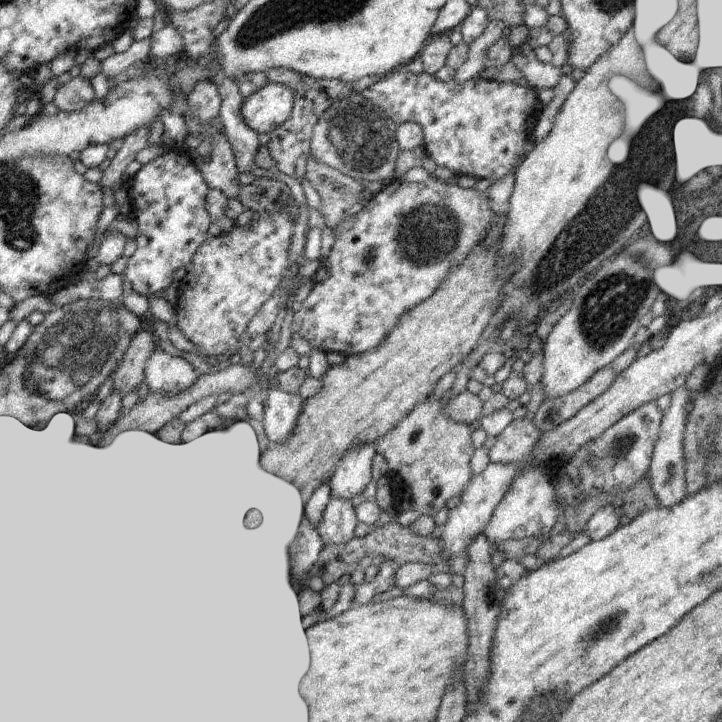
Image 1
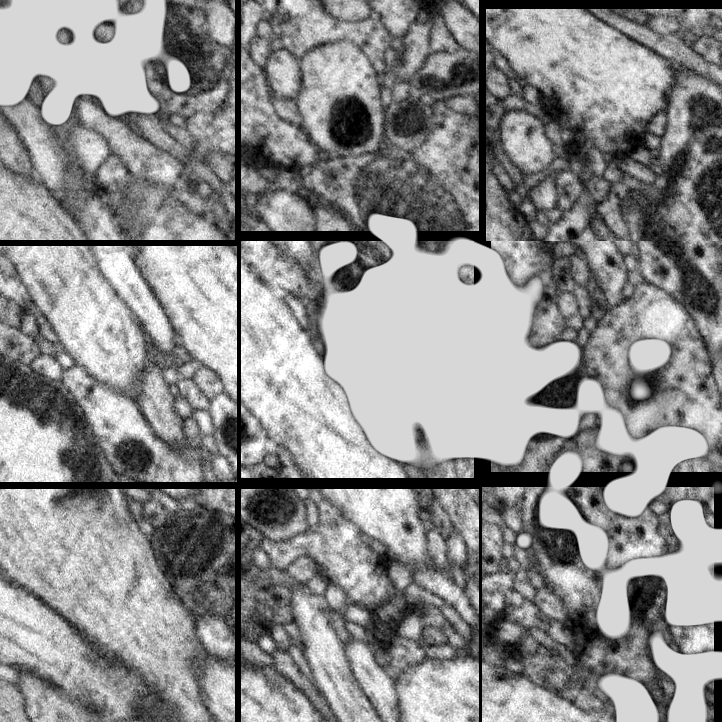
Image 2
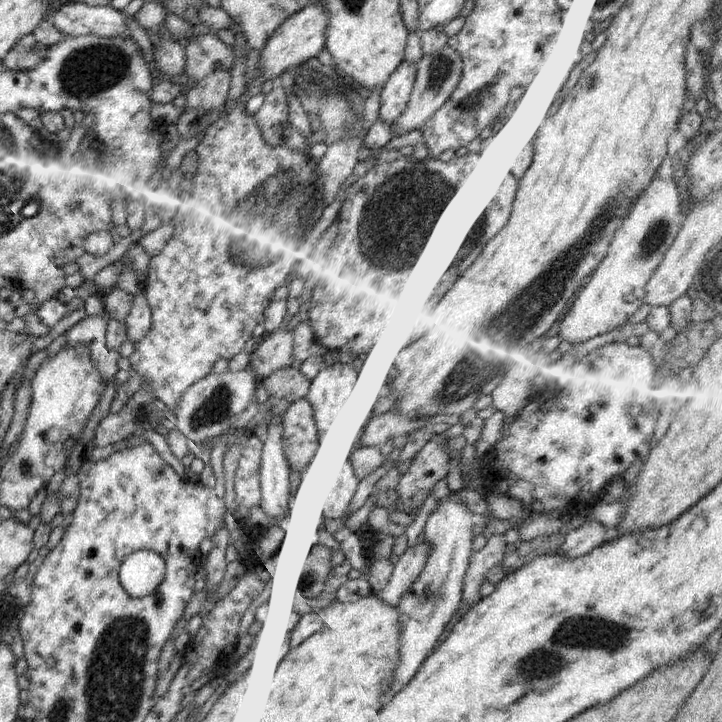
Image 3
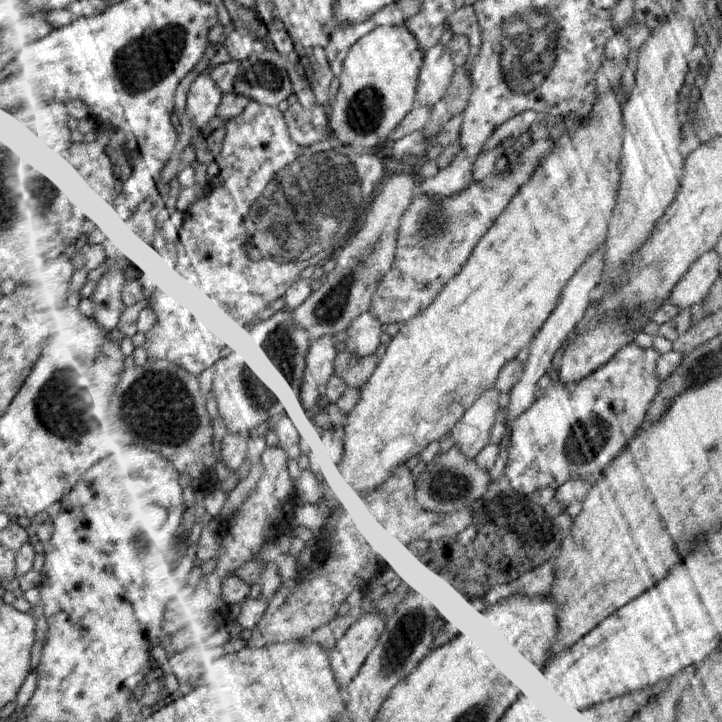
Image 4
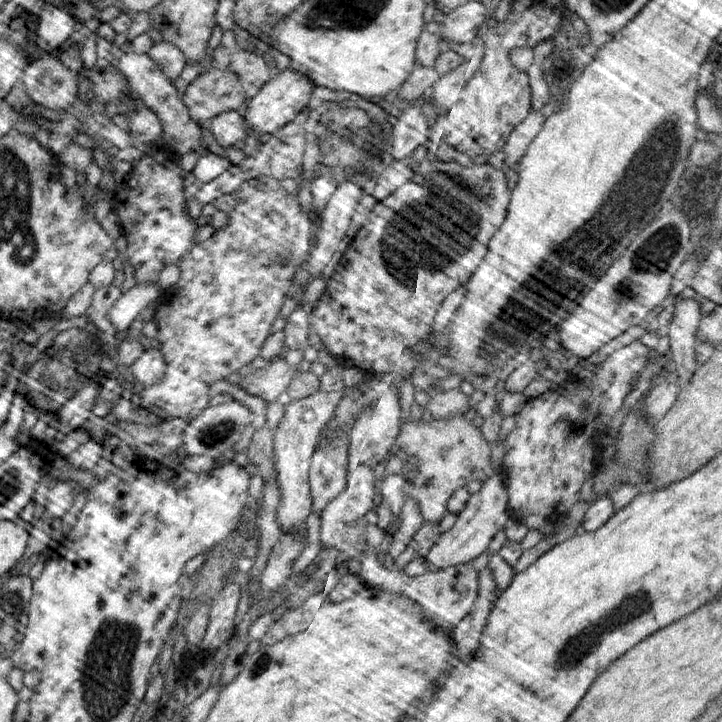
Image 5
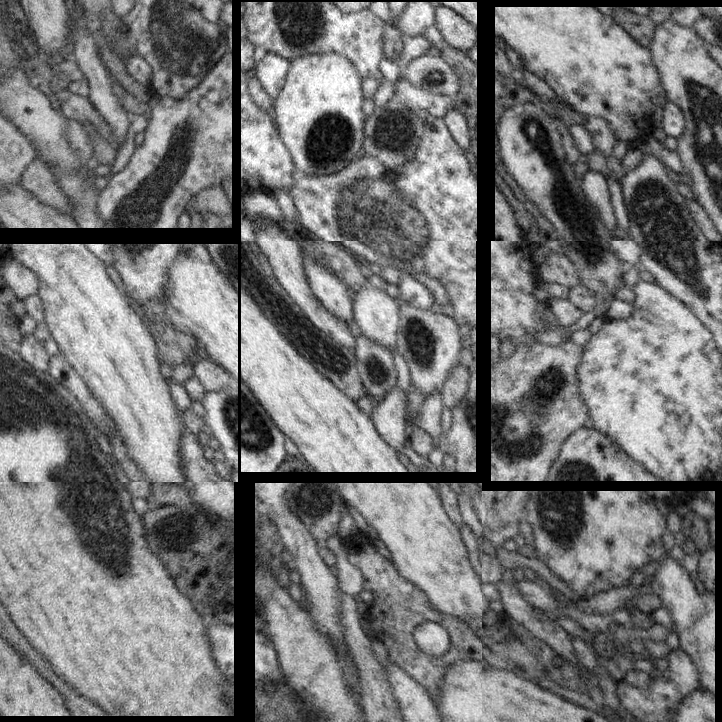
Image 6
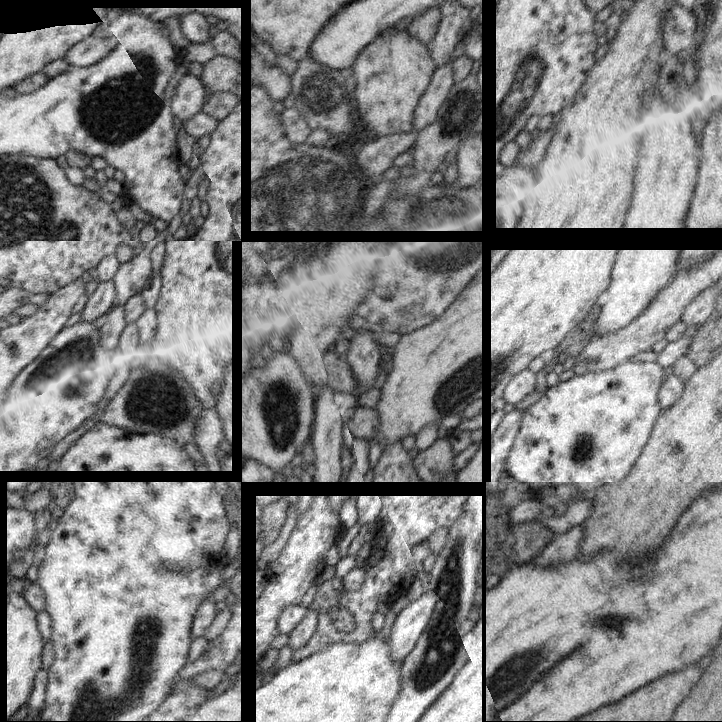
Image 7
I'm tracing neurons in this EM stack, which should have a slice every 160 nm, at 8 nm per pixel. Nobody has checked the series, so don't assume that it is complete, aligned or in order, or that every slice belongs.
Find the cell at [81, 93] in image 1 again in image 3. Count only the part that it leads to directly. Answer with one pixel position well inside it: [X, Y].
[24, 57]

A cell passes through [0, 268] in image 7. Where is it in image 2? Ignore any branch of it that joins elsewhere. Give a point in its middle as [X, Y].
[714, 188]

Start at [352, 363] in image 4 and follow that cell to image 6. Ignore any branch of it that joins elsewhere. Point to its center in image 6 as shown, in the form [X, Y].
[337, 365]

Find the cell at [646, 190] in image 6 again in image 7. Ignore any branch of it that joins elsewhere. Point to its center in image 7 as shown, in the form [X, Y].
[19, 345]

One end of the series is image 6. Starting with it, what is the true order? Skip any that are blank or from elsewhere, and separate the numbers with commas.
6, 2, 4, 7, 3, 5, 1

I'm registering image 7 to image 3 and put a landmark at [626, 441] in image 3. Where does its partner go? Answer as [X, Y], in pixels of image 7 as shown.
[615, 451]

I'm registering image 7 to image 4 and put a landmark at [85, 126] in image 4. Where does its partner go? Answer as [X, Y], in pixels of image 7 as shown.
[84, 169]

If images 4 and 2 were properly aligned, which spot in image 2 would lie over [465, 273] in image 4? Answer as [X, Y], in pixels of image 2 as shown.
[252, 281]

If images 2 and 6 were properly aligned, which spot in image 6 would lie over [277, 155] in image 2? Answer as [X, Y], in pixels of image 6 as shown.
[262, 162]

